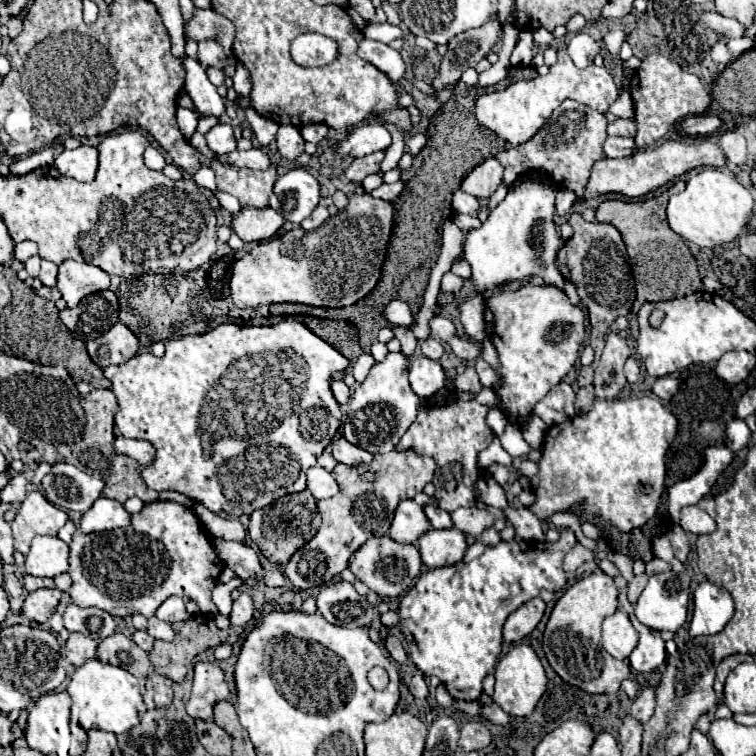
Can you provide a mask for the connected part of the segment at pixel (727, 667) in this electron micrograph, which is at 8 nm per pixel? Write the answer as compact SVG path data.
M734 654L734 656L728 656L728 658L724 658L722 662L720 662L720 666L716 668L716 682L714 682L714 692L716 694L722 694L722 688L724 688L724 680L726 680L726 676L738 666L738 664L742 664L742 662L752 662L754 658L750 656L750 654Z

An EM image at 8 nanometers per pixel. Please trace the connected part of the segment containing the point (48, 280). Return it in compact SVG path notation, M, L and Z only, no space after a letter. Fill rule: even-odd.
M42 260L42 270L40 270L40 282L44 286L56 286L56 276L58 276L58 266L54 262Z

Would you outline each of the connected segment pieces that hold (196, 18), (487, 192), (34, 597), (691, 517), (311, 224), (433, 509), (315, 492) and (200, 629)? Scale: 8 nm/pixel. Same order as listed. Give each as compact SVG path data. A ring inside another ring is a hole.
M196 8L194 16L184 26L184 36L190 40L208 40L214 38L222 44L228 56L232 56L232 40L234 40L234 24L214 12L212 8Z
M488 158L482 164L478 164L462 182L462 190L476 196L476 198L490 198L498 184L502 182L502 164L496 158Z
M44 588L44 590L36 590L36 592L30 592L24 600L24 606L22 606L22 614L32 620L32 622L38 622L38 624L44 624L54 612L56 612L56 606L60 602L60 596L62 592L52 588Z
M686 506L682 510L682 516L680 516L680 526L686 530L686 532L692 532L692 534L712 534L716 530L716 522L714 518L710 518L704 510L700 510L698 506Z
M318 204L318 208L316 208L316 210L314 210L314 212L312 212L312 214L310 214L302 224L300 224L300 226L308 232L308 230L318 228L326 218L328 218L328 208L326 208L324 204Z
M426 504L424 512L432 524L432 528L452 528L452 520L450 514L444 512L442 508L438 508L436 504Z
M314 466L308 470L308 490L316 500L324 500L338 494L338 484L330 472L320 466Z
M200 613L198 616L192 616L190 620L184 622L183 628L176 634L176 638L172 642L156 640L154 648L150 652L150 662L154 664L158 674L164 674L174 682L182 682L186 672L188 672L188 666L192 666L194 658L200 652L204 652L206 648L215 648L218 644L222 644L226 638L228 638L228 632L218 630L218 627L214 624L214 618Z

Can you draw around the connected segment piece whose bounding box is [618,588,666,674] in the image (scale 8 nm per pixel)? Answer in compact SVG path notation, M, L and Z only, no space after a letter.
M626 588L623 589L618 597L619 604L630 616L630 620L638 630L640 634L640 640L638 640L638 646L632 650L630 654L630 666L636 670L636 672L642 672L642 674L650 674L654 672L660 664L664 664L666 660L666 648L664 648L664 640L660 638L660 634L656 630L650 630L648 626L642 626L638 622L633 605L627 599Z

